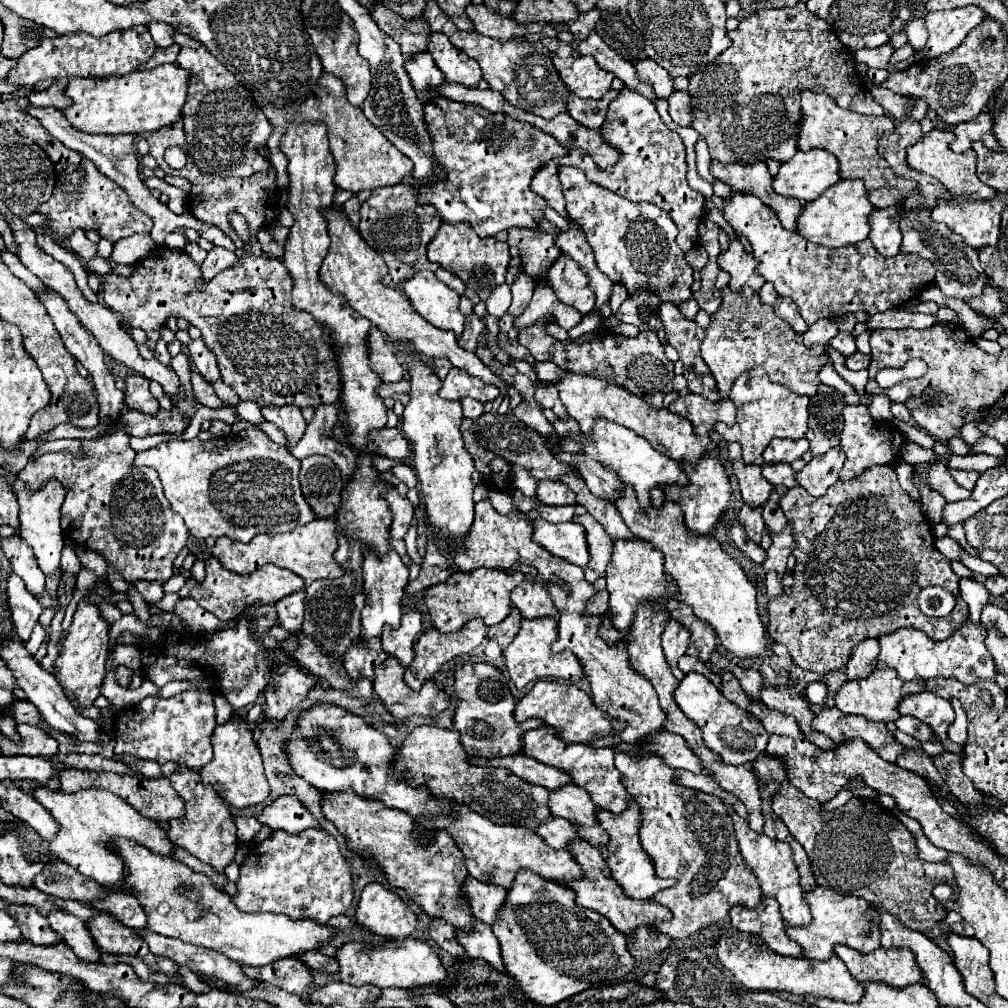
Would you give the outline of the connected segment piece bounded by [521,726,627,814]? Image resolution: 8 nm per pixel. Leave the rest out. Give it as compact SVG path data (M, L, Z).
M541 726L537 730L529 730L529 732L523 734L521 752L523 752L523 756L535 758L541 764L565 770L571 776L573 784L587 790L591 800L599 808L609 810L613 814L623 812L627 808L627 792L623 792L625 788L623 788L623 784L619 780L619 772L617 772L617 768L613 764L615 752L611 748L593 748L593 746L587 746L587 744L565 744L565 742L555 738L553 728Z

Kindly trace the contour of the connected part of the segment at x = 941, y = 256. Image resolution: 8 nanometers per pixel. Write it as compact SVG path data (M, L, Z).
M905 200L897 204L899 206L899 226L903 234L903 244L901 244L901 254L917 254L925 260L929 260L935 270L937 278L935 284L941 288L945 296L957 296L957 298L969 298L969 296L979 296L983 292L983 286L989 282L979 258L977 250L967 246L961 236L957 236L953 230L949 230L941 222L931 220L931 210L927 208L915 208L915 210L905 210Z

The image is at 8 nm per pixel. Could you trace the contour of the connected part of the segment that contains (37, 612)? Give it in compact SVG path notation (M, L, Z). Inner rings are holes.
M17 574L7 576L7 602L17 636L19 640L27 642L33 632L33 626L37 624L37 618L41 616L41 604L25 588L23 580Z

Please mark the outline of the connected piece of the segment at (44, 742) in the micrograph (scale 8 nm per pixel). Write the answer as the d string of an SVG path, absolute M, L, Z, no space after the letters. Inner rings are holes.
M21 724L21 754L23 756L53 756L57 754L57 740L45 734L41 728Z

